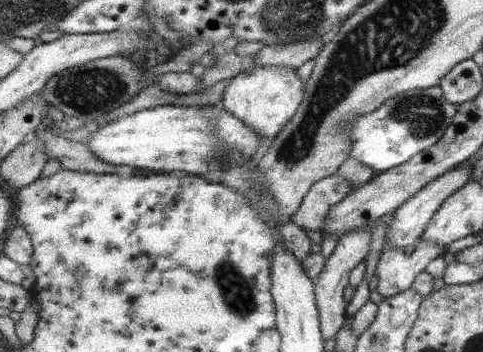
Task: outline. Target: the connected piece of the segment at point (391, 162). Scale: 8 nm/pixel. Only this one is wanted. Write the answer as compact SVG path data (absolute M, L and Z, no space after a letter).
M441 86L408 90L401 95L397 94L394 98L387 100L378 110L362 115L351 124L353 133L350 138L354 144L351 158L358 159L380 173L402 166L417 157L418 154L437 145L446 136L447 130L454 124L458 108L459 105L446 98Z

